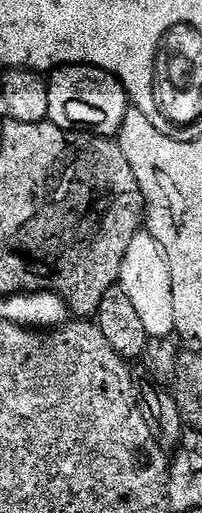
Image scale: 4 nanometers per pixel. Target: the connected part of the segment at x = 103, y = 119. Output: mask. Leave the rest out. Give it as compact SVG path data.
M77 65L57 67L47 76L48 84L48 119L64 131L93 131L96 137L119 136L124 116L130 110L127 91L120 85L115 75L97 67Z

